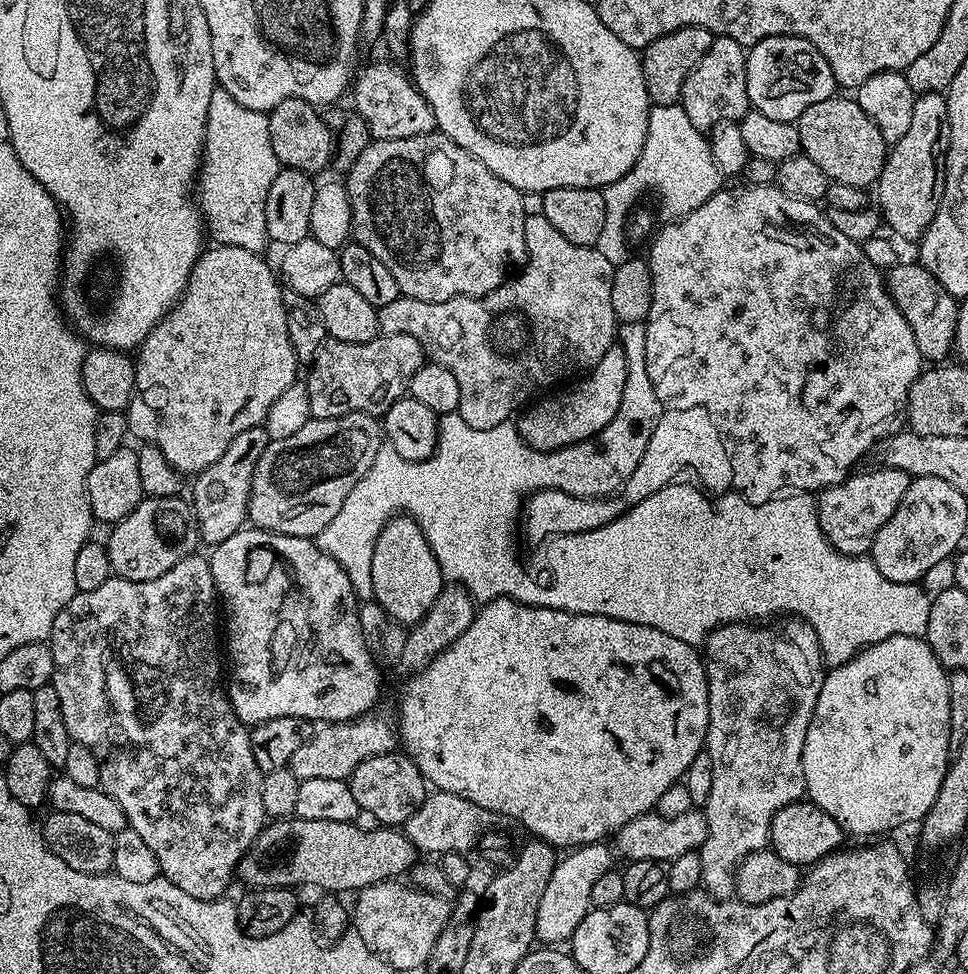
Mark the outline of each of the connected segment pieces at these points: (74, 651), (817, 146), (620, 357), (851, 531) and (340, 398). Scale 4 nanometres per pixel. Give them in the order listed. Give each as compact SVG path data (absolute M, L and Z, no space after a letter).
M193 554L184 556L177 564L170 566L170 570L166 570L166 574L158 574L158 578L150 578L146 582L134 582L133 580L122 580L119 578L110 578L106 582L102 582L102 586L98 586L98 590L86 590L85 592L77 592L74 598L70 598L70 602L58 614L58 618L54 618L54 626L50 637L50 647L54 654L54 674L52 675L51 684L54 690L58 690L58 702L62 706L62 718L66 722L66 730L69 737L75 743L85 744L87 748L94 754L94 758L98 758L98 766L100 767L100 787L106 794L110 794L110 798L114 798L114 802L118 802L118 806L122 806L122 812L126 814L128 819L128 827L134 830L134 834L142 837L142 842L146 842L146 846L150 846L150 850L154 850L154 858L158 858L158 866L160 867L160 876L169 880L174 886L178 886L178 890L186 890L186 894L190 894L190 898L195 900L218 900L225 895L224 892L232 884L232 876L237 875L240 862L244 855L252 849L256 843L256 837L266 827L266 817L264 815L264 807L262 806L262 782L264 781L264 773L260 771L258 762L254 762L254 750L252 749L252 733L249 725L244 724L236 717L236 712L232 709L232 703L228 700L228 693L225 685L222 683L222 668L220 672L220 660L222 664L222 652L216 649L216 612L218 616L218 593L216 583L214 582L214 574L212 573L212 565L207 555Z
M843 95L826 98L826 102L814 102L814 106L806 106L806 110L802 110L800 119L795 121L800 132L800 150L820 167L829 181L848 190L871 189L880 179L890 148L866 110L862 110L854 98L848 97L847 100Z
M619 346L606 350L606 354L602 354L600 361L571 386L556 390L561 392L553 391L548 394L553 396L548 396L545 400L537 399L529 403L519 413L520 420L515 421L520 436L531 448L543 452L553 452L597 436L610 422L610 418L618 414L618 402L622 402L622 386L626 386L627 369L626 354Z
M879 467L873 472L857 471L840 483L825 487L819 493L816 513L824 536L828 544L834 546L834 550L847 556L863 556L871 553L878 530L882 530L890 514L898 510L898 502L902 502L902 497L905 496L913 479L906 474L906 470Z
M406 334L376 336L370 342L351 344L327 339L307 369L311 419L329 420L351 412L383 417L407 393L410 378L426 363L424 348Z

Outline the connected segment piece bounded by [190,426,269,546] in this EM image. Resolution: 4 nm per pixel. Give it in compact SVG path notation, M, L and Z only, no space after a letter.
M264 426L242 430L238 438L226 446L226 454L218 458L206 470L195 473L192 484L192 514L196 517L196 527L200 529L200 538L205 545L215 546L226 542L230 534L240 531L248 520L248 499L250 486L254 478L254 468L258 466L258 458L262 458L262 450L266 450L269 442L268 431Z

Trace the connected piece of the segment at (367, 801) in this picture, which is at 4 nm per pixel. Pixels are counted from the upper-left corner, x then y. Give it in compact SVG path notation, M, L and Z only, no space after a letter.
M400 750L366 758L366 762L362 762L352 771L347 782L350 794L354 794L354 802L358 802L360 811L374 814L376 823L380 826L404 826L430 793L429 785L416 763Z

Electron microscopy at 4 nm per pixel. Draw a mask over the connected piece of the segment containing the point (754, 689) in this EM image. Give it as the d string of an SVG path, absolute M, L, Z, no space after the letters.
M788 618L781 628L764 628L768 626L757 626L752 622L741 622L738 624L722 624L710 633L702 645L702 659L704 662L704 673L708 676L708 705L710 706L710 718L708 719L708 733L704 739L706 751L710 762L714 766L714 783L710 786L710 794L702 806L702 811L708 823L708 840L698 850L702 862L702 878L700 883L703 891L709 892L718 900L727 900L736 891L736 865L740 864L755 852L767 849L770 841L770 826L774 814L782 810L782 806L794 804L805 795L804 767L802 766L802 750L806 742L806 730L810 726L810 718L814 714L814 706L818 702L818 694L824 685L826 665L824 655L820 652L820 643L814 634L814 630L805 620L799 618Z

